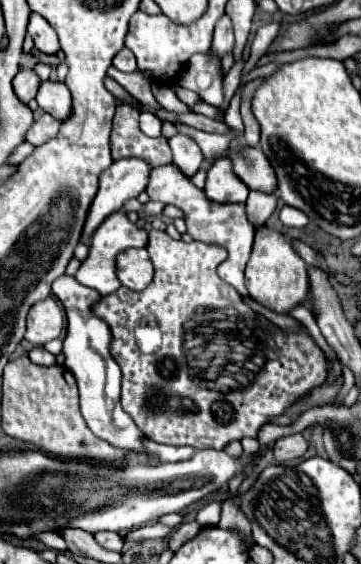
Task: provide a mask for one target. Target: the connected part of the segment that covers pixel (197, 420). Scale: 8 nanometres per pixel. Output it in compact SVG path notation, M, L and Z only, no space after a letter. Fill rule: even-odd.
M152 230L150 232L150 238L148 238L148 246L146 246L148 254L150 254L150 260L154 264L154 280L150 282L148 288L144 288L142 292L134 292L130 288L118 288L116 292L104 296L96 306L94 306L94 314L100 316L102 320L106 320L106 324L110 326L112 330L112 346L110 346L110 352L112 356L116 358L116 362L120 364L122 368L122 408L126 414L132 416L132 420L136 422L136 426L140 426L142 434L148 436L150 440L158 442L158 444L172 444L172 446L196 446L196 448L214 448L214 450L222 450L226 446L226 442L230 440L240 440L244 436L250 436L254 438L258 428L262 424L268 422L268 418L272 416L280 416L286 406L290 406L290 402L294 402L298 396L306 394L308 390L320 386L324 380L326 380L326 356L324 352L314 344L312 336L308 334L308 330L302 330L302 332L294 332L294 330L272 330L268 332L266 328L262 328L258 322L256 322L256 314L252 312L250 306L244 304L242 296L232 288L228 286L218 274L216 274L216 268L218 264L226 258L226 250L216 246L216 244L204 244L204 242L182 242L182 240L174 240L170 238L166 232L160 232L160 230ZM152 314L156 320L158 320L158 326L162 330L162 344L160 348L154 352L154 354L144 354L138 350L138 344L136 344L136 338L134 338L134 328L136 328L136 322L144 316Z

